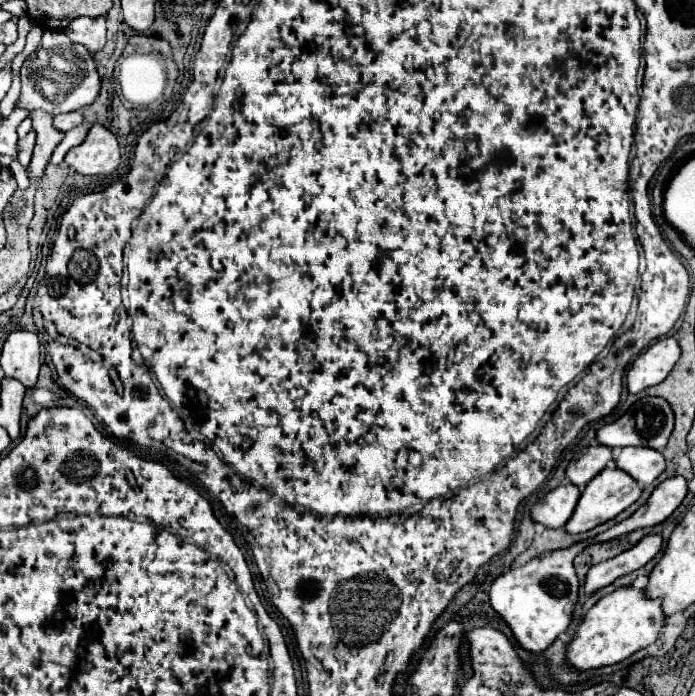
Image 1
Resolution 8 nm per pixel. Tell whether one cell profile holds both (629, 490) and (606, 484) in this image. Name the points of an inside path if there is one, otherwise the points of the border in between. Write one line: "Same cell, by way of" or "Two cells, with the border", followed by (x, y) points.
Same cell, by way of (629, 484)

